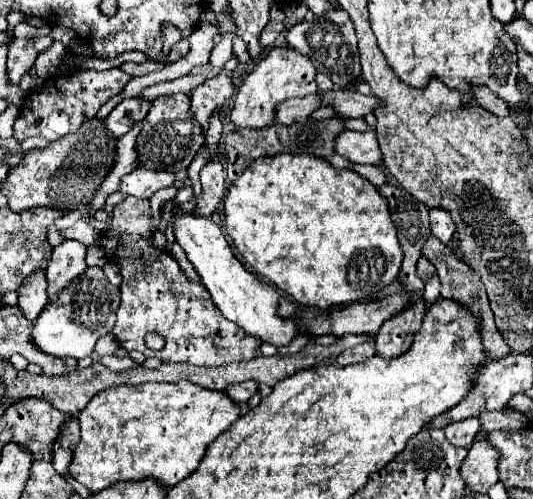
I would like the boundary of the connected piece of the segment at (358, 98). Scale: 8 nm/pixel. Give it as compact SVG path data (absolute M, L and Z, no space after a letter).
M333 89L329 93L321 93L323 105L333 105L339 115L345 117L365 117L369 113L375 113L377 107L381 107L379 97L375 95L361 95L361 93L351 93L343 89Z

